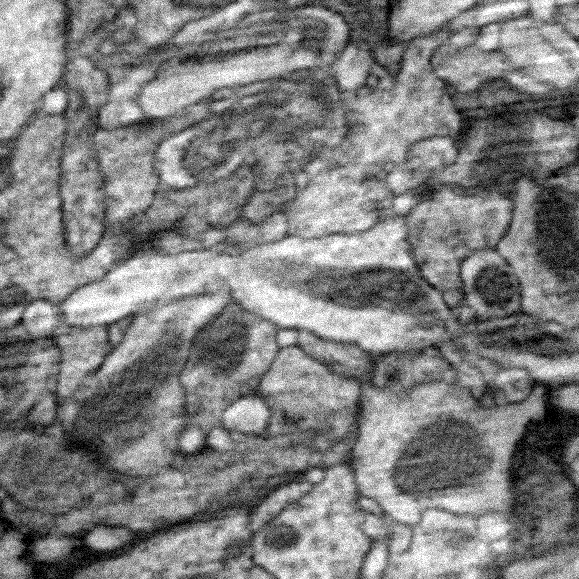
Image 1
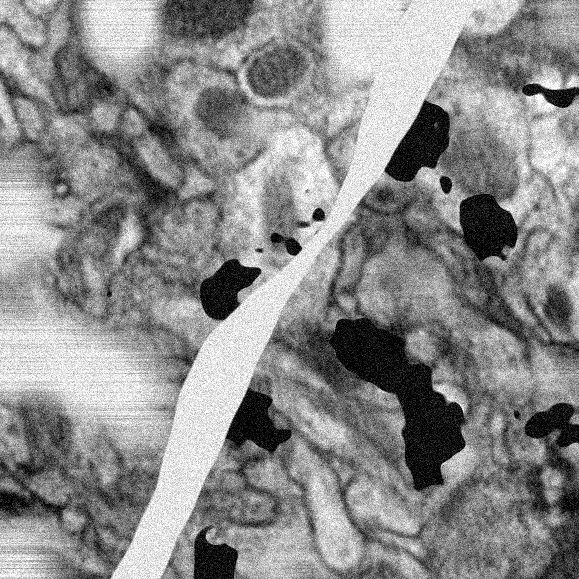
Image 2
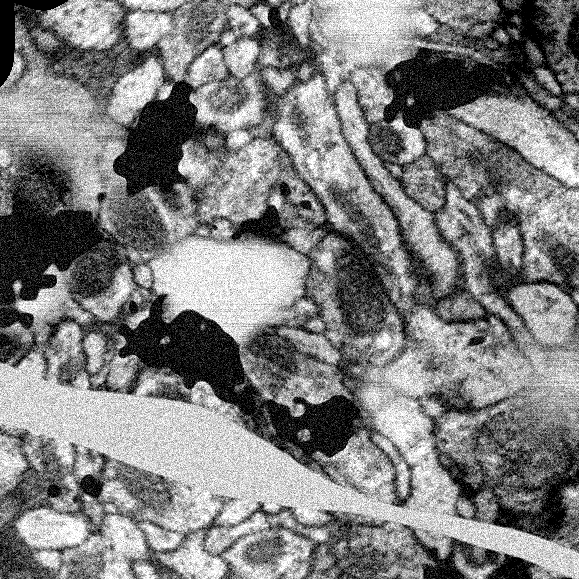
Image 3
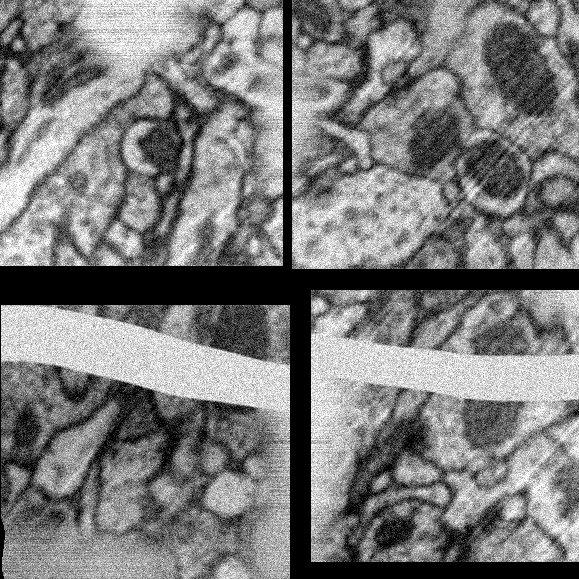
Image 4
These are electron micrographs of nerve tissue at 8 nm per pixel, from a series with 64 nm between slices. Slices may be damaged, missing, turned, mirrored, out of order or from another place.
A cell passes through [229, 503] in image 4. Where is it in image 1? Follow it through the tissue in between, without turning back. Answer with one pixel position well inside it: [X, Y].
[190, 439]

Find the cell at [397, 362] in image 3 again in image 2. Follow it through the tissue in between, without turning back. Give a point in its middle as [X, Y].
[372, 505]

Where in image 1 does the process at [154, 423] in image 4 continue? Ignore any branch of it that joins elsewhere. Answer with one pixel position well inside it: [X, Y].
[116, 330]

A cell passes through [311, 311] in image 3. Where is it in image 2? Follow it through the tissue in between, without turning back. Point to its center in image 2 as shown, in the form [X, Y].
[355, 244]

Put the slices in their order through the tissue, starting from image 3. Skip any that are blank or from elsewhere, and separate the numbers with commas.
3, 4, 2, 1

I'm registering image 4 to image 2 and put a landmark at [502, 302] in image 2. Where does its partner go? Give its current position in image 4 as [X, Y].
[371, 484]

